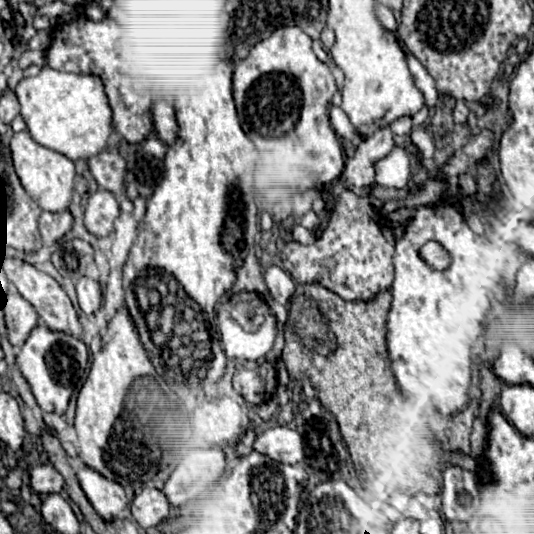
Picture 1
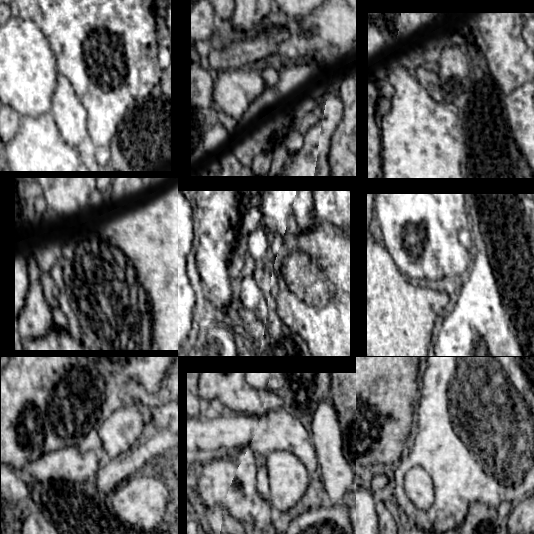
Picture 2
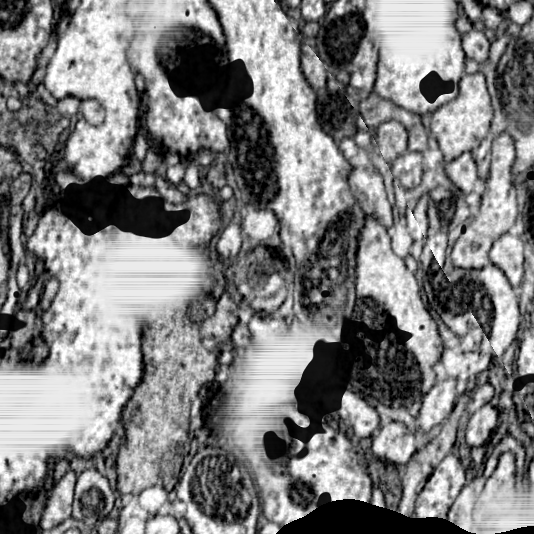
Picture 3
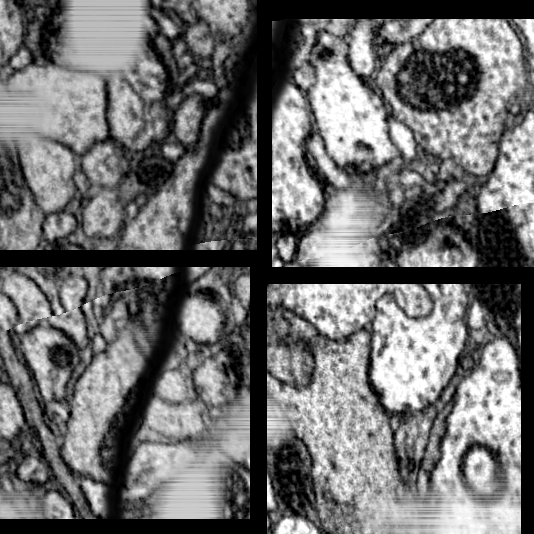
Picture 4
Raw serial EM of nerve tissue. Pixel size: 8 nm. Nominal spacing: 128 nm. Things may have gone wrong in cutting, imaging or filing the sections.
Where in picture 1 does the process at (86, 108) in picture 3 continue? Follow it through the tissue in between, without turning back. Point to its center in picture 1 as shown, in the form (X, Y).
(360, 172)

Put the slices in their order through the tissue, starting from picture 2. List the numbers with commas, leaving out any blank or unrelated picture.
2, 4, 1, 3

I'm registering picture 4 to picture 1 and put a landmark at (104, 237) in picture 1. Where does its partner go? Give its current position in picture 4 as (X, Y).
(101, 236)

